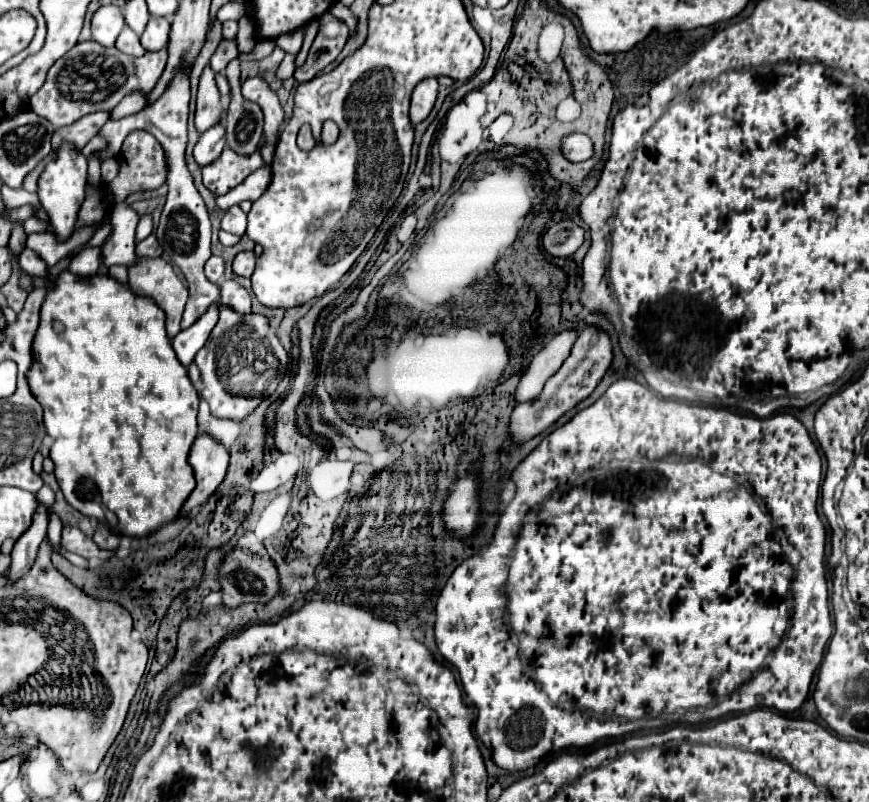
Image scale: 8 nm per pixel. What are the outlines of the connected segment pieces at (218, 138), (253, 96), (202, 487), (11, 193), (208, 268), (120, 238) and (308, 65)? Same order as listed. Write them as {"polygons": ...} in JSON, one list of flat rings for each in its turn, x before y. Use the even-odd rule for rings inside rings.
{"polygons":[[[221,120,221,122,217,122,215,126,211,126,207,132,201,134,199,142,195,144,193,156,195,156,197,164,207,166,207,164,213,162,215,158,219,158,223,146,225,146,225,124,223,124,223,120]],[[249,78,245,80,241,94,249,102,257,102,259,106,281,106,277,100,277,94,267,86,263,78]],[[199,434,193,442,189,464,193,466,197,486,187,498,181,516,189,514,193,508,203,506,215,488,223,482,229,466,229,450,211,434]],[[1,186,1,194,3,194,3,202,5,202,5,206,7,206,7,210,13,210,13,208,17,208,19,204,37,204,37,208,39,208,39,218,43,218,43,220,47,220,47,214,43,212,43,208,41,208,41,204,37,202,37,196,35,194,31,194,31,192,25,192,25,190,11,190,9,186]],[[211,256,205,264,205,276,211,280,211,282,221,282,223,280,223,272,225,272,225,264,223,264,223,258,221,256]],[[125,202,115,204,111,210,111,226,113,234,103,244,103,262,121,264,121,266,133,266,137,258,135,254,135,228,137,228,139,216,135,210,131,210]],[[327,12,327,14,319,16,317,22,319,22,319,32,317,32,317,36,313,40,307,62,303,64,303,68,299,68,293,74,297,82,311,80,325,66,335,62,335,58,341,54,347,38,349,38,347,26,343,26,343,22,339,22,339,18,335,18,333,14]]]}

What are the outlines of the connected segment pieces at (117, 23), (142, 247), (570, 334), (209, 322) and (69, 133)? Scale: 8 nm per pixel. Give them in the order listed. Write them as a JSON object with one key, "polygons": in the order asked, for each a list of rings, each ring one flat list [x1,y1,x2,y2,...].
{"polygons":[[[101,6,91,20,91,32,93,32,93,40,99,42,101,46,115,46,115,38,121,34,121,30,125,28,125,18,123,18,123,10,119,6]],[[155,234,147,236,143,242,137,244,137,254,139,254,141,258,159,258,161,252,163,252,163,250,161,250]],[[573,328,571,330,563,330,557,336,553,336,553,340,543,350,539,350,533,356,527,372,519,380,519,386,517,386,517,392,515,392,515,404,531,402,531,400,535,400,541,394,545,382,565,362,565,358,571,352,571,346,575,344,577,336,579,334]],[[211,306,191,328,181,330,173,338,173,350,183,366,189,366,193,362,195,354,205,346,215,324,217,324,217,308]],[[93,112,83,116,79,122,73,122,71,126,63,126,51,138,53,150,59,150,63,142,69,142,77,150,81,150,93,136,97,136,97,132,107,120,109,120,109,112]]]}

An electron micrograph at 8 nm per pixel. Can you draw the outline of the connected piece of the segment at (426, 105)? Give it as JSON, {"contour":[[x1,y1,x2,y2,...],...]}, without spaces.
{"contour":[[427,78,419,82,419,86,415,86,411,94,411,122,415,126,421,124,429,116,429,112,435,106,435,100,437,100,437,80,435,78]]}

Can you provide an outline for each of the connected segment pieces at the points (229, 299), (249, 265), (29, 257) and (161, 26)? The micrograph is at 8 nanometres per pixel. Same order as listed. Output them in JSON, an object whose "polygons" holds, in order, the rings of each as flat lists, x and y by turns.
{"polygons":[[[225,280,225,282,221,282,219,288,221,288,223,304,233,306,241,314,251,312,251,296,249,296,249,292,237,280]],[[239,252,235,256,235,262,233,262,233,272,237,276,249,278,253,274,253,270,255,270,255,260,257,260,255,252]],[[23,248,19,252,19,266,31,276,45,276,47,274,47,264,29,248]],[[151,18,143,36,141,36,141,44,145,50,155,52,155,50,163,50,167,46,167,38,171,32,171,22,169,18]]]}

